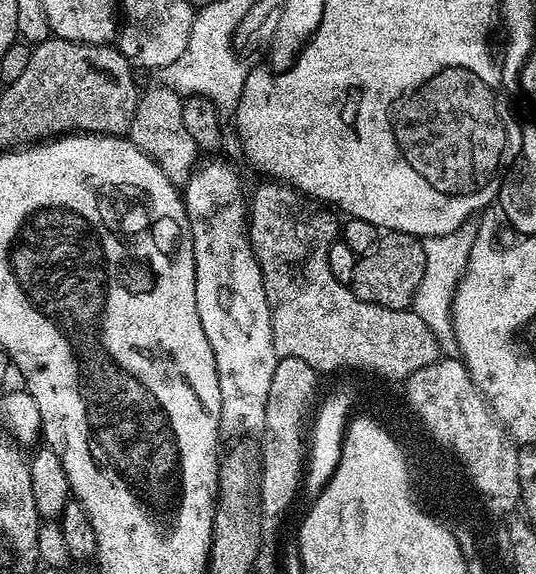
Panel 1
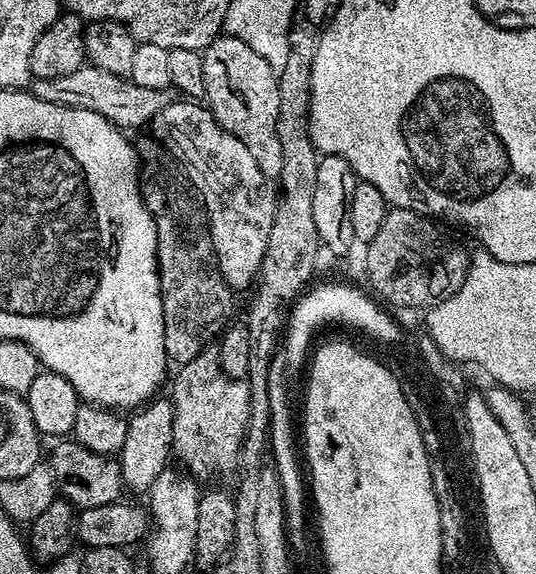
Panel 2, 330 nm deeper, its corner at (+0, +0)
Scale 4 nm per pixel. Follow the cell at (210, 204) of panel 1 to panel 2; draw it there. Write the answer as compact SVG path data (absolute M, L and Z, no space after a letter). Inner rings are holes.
M180 98L166 105L152 119L150 132L180 165L189 185L195 189L204 205L208 229L212 235L212 248L216 252L216 264L220 267L222 278L233 290L244 288L248 283L251 285L259 277L260 263L266 254L266 242L276 213L277 189L268 185L271 184L269 177L258 170L258 162L254 162L248 147L238 142L234 134L227 132L203 103Z

